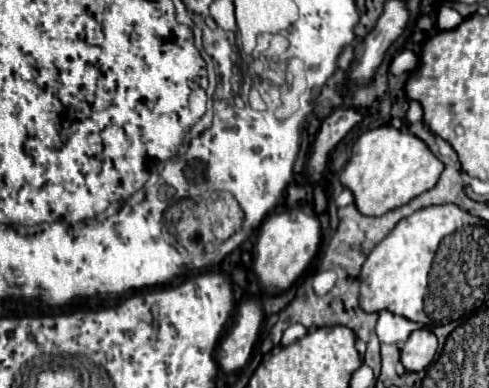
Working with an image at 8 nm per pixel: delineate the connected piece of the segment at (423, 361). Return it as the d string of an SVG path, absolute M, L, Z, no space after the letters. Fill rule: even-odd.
M417 328L401 348L401 362L409 372L425 370L437 352L437 336L429 328Z

